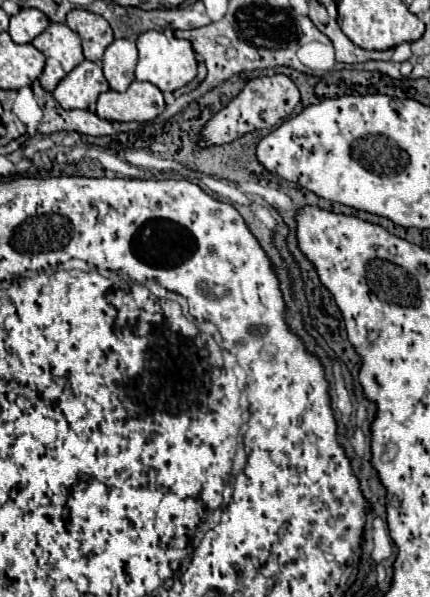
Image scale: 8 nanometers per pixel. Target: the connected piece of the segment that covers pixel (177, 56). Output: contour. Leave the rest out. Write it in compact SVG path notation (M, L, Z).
M149 30L137 38L139 62L135 70L137 80L147 80L155 84L161 92L173 92L185 84L189 84L197 76L197 60L191 48L191 42L179 40L175 36L167 36L165 32Z

